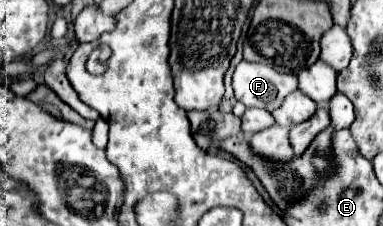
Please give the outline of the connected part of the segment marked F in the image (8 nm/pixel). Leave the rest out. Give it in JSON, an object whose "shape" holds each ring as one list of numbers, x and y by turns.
{"shape":[[241,61,233,73,235,99,247,107,275,111,283,99,297,89,295,75,277,73,269,65]]}

